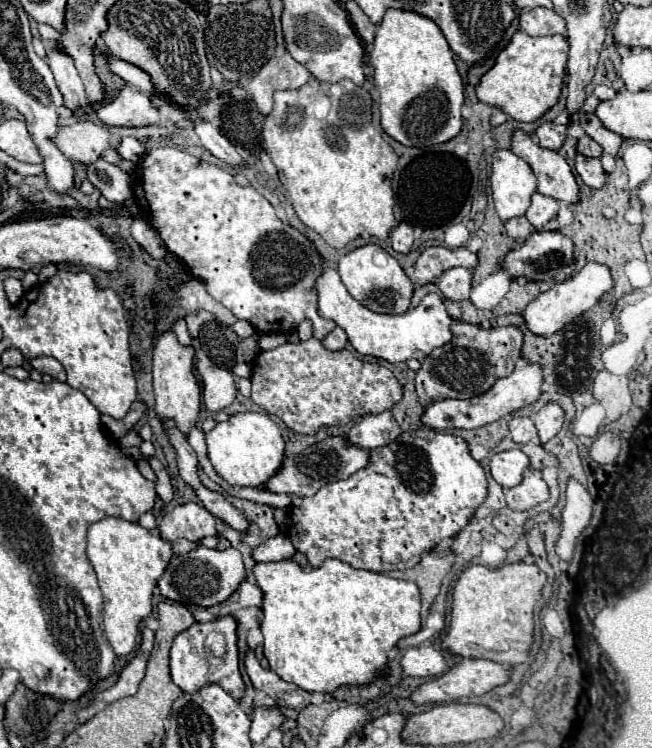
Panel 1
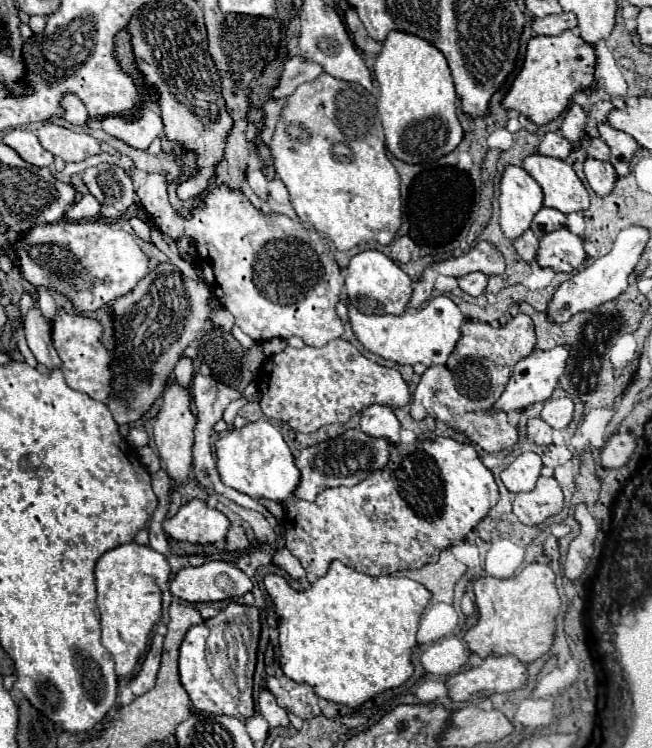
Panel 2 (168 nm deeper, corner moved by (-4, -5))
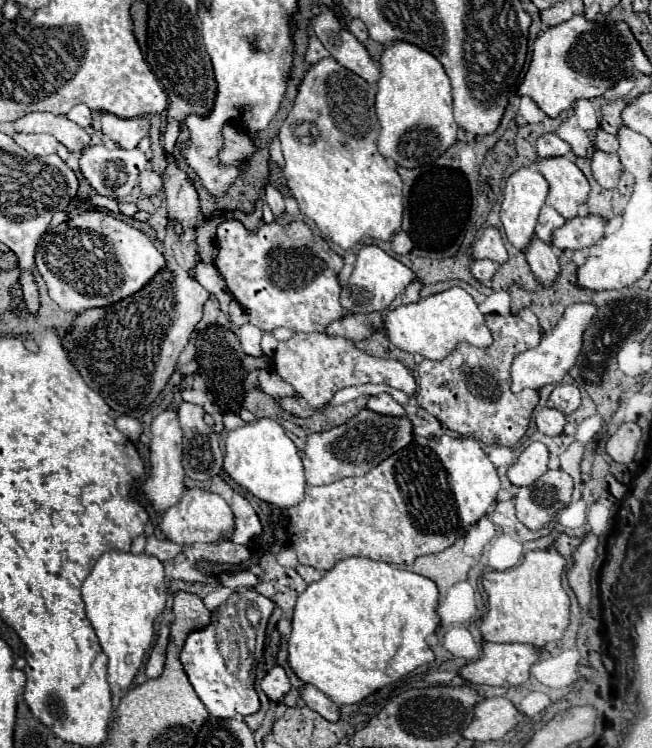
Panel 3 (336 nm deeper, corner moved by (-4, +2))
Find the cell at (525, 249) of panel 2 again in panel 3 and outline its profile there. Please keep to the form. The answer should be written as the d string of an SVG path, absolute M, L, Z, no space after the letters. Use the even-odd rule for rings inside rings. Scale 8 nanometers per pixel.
M534 238L526 246L524 254L526 254L526 260L528 260L536 280L540 284L544 284L544 286L550 286L556 280L558 272L560 272L560 268L558 268L558 252L550 244L542 242L540 238Z

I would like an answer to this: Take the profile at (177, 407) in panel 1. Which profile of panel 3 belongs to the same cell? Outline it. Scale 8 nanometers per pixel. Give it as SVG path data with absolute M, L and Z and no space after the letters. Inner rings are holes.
M176 410L160 412L152 422L152 442L150 442L150 476L144 480L142 490L152 502L152 506L162 512L174 506L184 492L184 468L182 468L182 428L178 424Z

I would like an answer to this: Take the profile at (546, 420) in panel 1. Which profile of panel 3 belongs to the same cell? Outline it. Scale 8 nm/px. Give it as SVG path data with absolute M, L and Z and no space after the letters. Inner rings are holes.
M558 384L552 394L550 400L554 404L556 410L560 410L562 414L572 414L578 406L580 406L580 392L574 384Z

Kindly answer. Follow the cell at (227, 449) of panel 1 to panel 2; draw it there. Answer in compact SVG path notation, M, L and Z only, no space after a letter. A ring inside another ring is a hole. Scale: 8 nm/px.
M268 421L248 423L242 429L230 429L228 433L224 433L216 441L216 457L222 483L254 499L284 503L294 495L300 483L300 471L294 465L290 447L286 445L282 433Z

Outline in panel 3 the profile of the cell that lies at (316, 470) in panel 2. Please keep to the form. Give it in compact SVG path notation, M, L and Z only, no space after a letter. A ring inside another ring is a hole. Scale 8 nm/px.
M360 410L354 418L346 420L328 432L310 434L306 448L302 450L302 462L306 470L306 482L310 486L324 486L346 476L364 476L370 468L402 450L412 440L412 424L408 418L390 418L370 410Z

